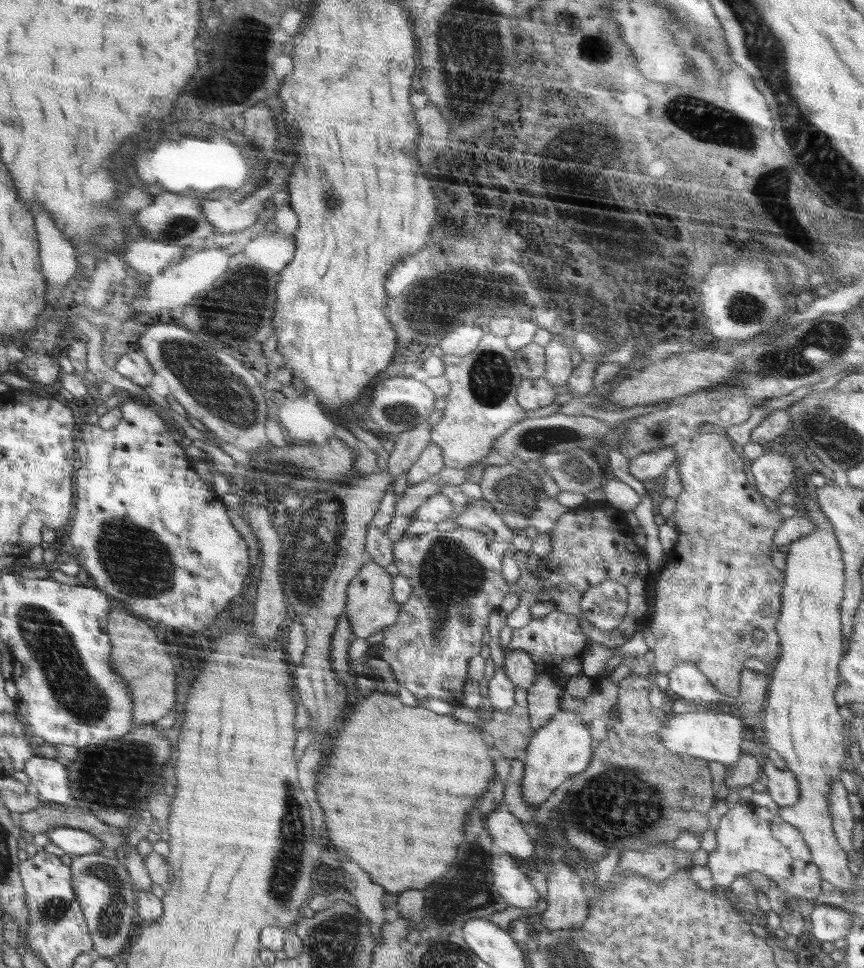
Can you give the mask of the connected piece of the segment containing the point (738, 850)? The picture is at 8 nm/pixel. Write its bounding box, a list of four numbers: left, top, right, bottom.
[706,802,823,898]

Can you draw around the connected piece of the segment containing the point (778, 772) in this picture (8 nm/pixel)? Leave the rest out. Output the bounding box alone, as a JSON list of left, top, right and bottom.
[762,759,799,807]

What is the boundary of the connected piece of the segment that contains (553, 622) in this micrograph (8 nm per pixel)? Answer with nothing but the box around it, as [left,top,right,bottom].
[504,609,588,679]

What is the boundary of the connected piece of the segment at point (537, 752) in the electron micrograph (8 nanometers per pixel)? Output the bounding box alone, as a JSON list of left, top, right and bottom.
[521,710,594,804]

